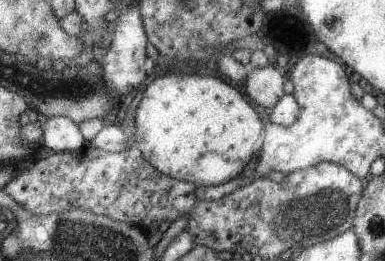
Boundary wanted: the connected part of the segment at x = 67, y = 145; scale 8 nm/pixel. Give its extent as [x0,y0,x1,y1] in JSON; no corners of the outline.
[41,116,86,152]

